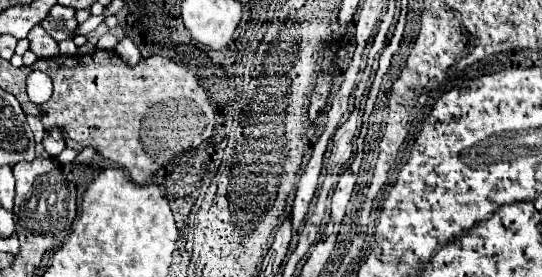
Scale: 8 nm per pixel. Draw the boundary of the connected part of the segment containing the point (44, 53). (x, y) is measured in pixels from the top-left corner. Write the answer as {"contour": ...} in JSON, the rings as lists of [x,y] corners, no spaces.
{"contour":[[[40,24],[30,30],[28,40],[30,40],[30,50],[32,50],[38,58],[58,56],[58,44],[56,44],[56,40],[54,40]]]}

